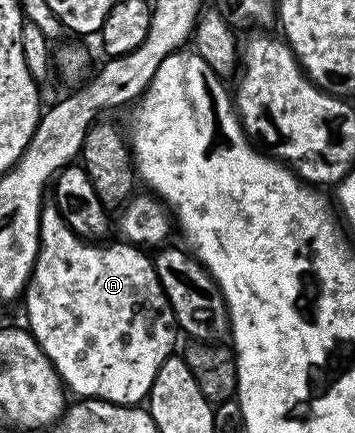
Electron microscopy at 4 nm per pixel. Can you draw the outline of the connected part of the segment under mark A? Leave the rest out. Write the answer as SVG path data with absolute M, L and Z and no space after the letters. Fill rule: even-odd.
M51 205L44 206L39 216L39 252L35 267L31 270L31 282L27 284L27 323L36 344L42 348L47 360L55 366L64 388L75 397L103 399L106 403L139 405L150 396L151 386L161 365L176 350L174 318L155 319L151 323L151 339L127 339L135 327L139 310L148 303L153 310L164 310L165 296L159 284L154 262L146 259L138 246L126 241L98 247L86 243L80 232L74 231L66 218Z

